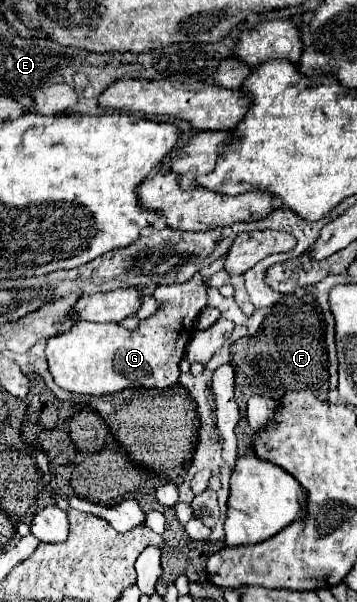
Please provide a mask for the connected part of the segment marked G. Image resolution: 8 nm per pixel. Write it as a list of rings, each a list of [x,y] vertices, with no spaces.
[[[199,273],[179,285],[159,285],[153,291],[157,301],[157,311],[139,321],[135,331],[123,329],[117,323],[91,323],[91,321],[77,321],[67,333],[51,337],[47,341],[47,361],[49,371],[59,387],[79,395],[109,395],[123,391],[127,387],[173,387],[181,375],[179,363],[185,357],[185,345],[195,331],[195,321],[199,313],[207,307],[207,279]]]

